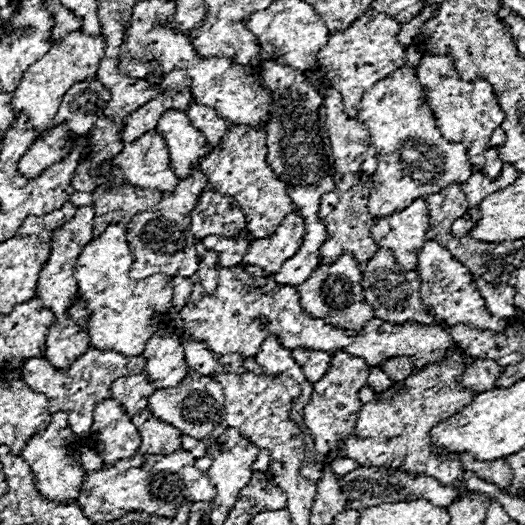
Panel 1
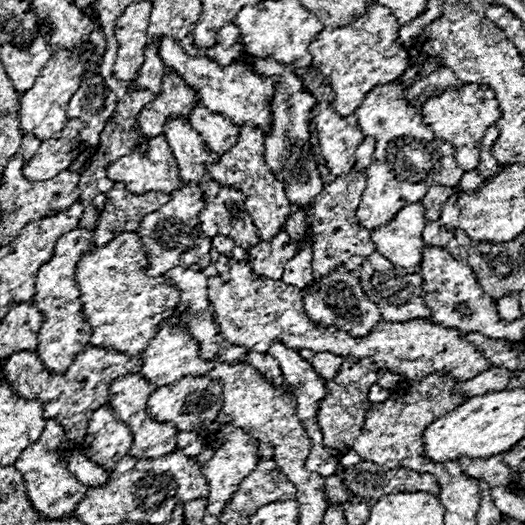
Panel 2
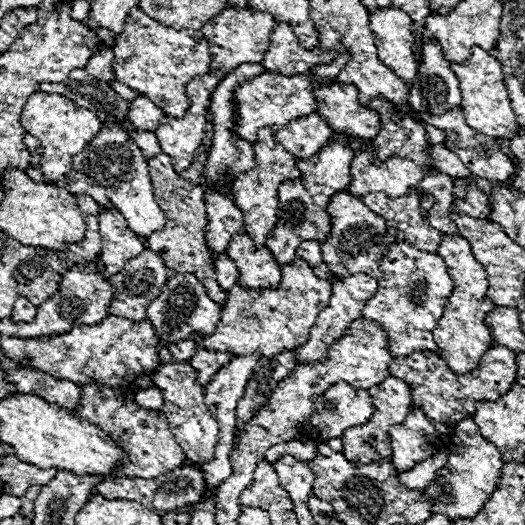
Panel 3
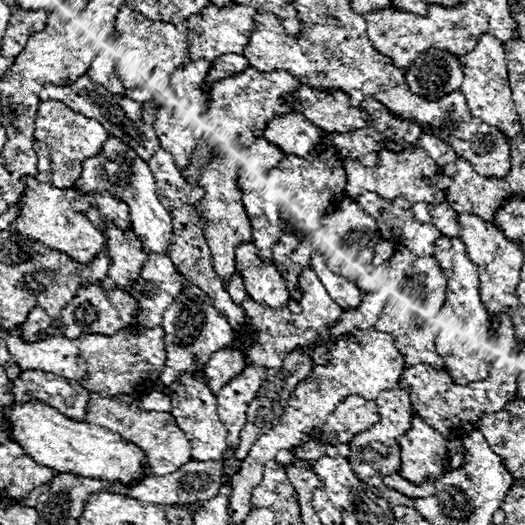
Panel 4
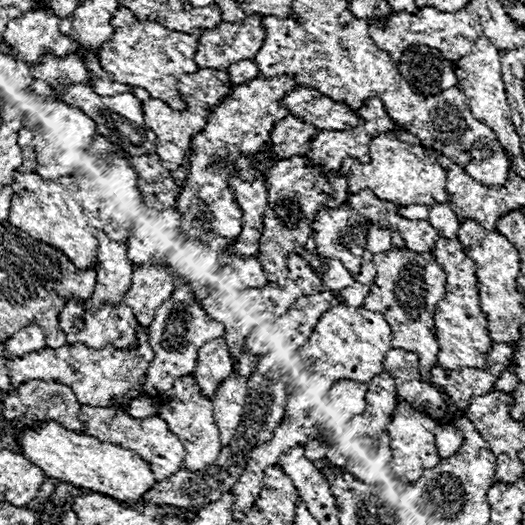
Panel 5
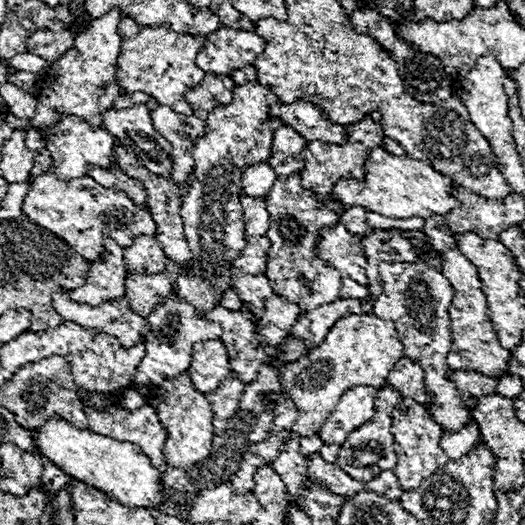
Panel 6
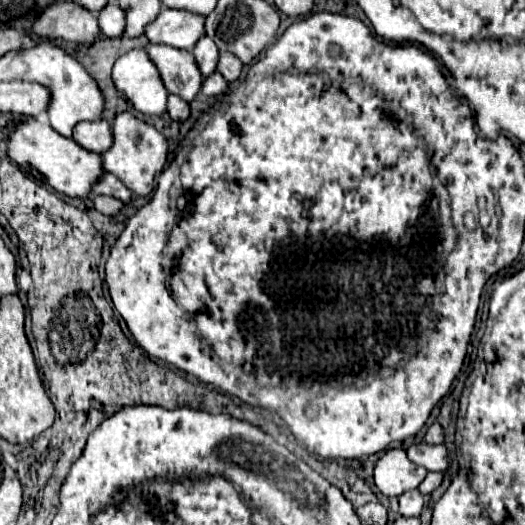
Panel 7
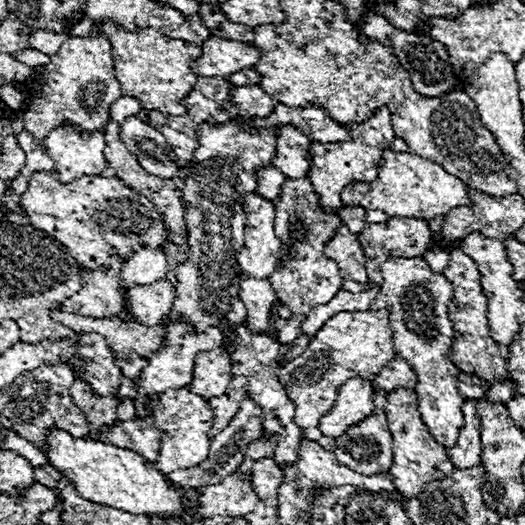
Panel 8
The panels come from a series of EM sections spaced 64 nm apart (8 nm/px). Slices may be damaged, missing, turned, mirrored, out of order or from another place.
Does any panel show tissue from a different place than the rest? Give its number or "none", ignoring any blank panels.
7

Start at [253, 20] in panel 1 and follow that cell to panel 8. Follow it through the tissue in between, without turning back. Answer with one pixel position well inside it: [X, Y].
[221, 56]

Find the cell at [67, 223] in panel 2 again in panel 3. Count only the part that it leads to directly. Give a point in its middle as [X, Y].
[508, 265]

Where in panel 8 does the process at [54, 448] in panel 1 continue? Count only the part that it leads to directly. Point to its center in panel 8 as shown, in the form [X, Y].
[453, 519]

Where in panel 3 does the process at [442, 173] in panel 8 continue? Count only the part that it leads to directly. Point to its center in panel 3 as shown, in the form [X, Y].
[393, 178]

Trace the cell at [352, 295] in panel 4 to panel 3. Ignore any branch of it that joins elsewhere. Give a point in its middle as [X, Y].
[311, 251]

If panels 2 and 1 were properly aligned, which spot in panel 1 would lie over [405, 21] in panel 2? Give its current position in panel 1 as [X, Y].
[408, 23]

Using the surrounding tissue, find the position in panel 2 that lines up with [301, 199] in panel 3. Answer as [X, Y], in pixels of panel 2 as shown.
[227, 198]

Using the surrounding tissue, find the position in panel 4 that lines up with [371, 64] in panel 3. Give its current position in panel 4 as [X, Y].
[366, 58]

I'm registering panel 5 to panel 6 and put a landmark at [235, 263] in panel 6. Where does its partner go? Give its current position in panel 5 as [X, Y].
[228, 253]

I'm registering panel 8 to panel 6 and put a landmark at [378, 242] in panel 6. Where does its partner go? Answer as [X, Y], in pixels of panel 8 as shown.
[382, 239]

